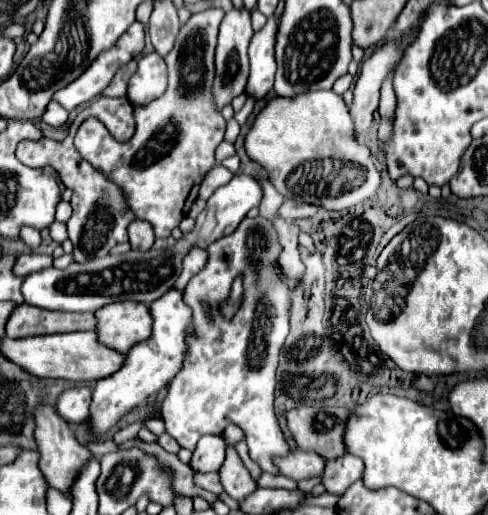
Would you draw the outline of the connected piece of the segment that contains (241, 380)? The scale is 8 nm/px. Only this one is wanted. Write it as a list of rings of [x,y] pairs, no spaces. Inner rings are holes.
[[[261,215],[243,219],[235,233],[219,239],[207,253],[209,261],[205,269],[185,287],[187,303],[193,307],[195,333],[187,339],[191,345],[187,365],[179,377],[171,381],[167,395],[161,401],[161,419],[165,431],[189,451],[195,449],[203,435],[221,435],[229,423],[235,423],[247,437],[251,459],[255,459],[265,473],[279,475],[271,459],[285,457],[289,445],[273,413],[273,391],[279,349],[289,333],[291,287],[277,263],[281,253],[277,231],[273,221]],[[237,277],[243,279],[243,301],[235,315],[227,319],[219,307],[227,301],[233,279]],[[203,303],[211,307],[211,317],[205,315]]]

